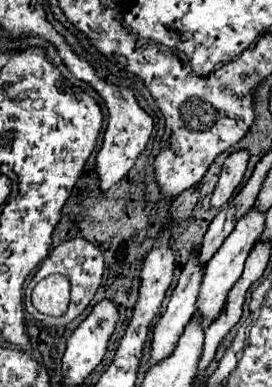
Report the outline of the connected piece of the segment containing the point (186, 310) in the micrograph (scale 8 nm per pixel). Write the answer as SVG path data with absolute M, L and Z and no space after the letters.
M193 253L183 267L181 279L175 291L171 293L165 313L161 315L161 319L153 329L147 369L165 361L165 357L173 353L177 341L181 339L181 333L185 331L185 325L191 321L195 313L195 301L201 287L201 279L203 279L203 267L197 261L197 253Z

